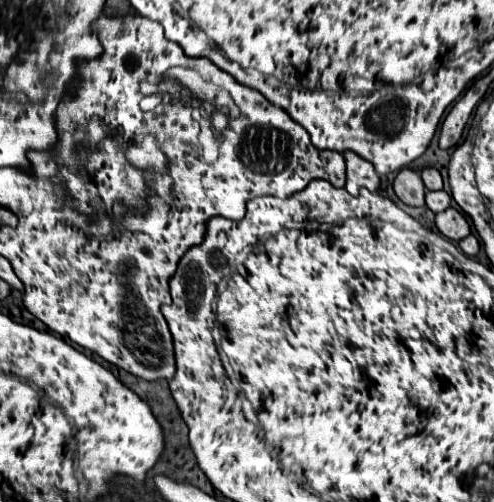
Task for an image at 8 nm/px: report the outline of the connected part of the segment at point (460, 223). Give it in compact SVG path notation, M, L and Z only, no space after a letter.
M453 206L439 212L435 218L435 224L441 230L441 234L453 242L459 242L463 236L471 234L471 226L469 226L465 214Z

